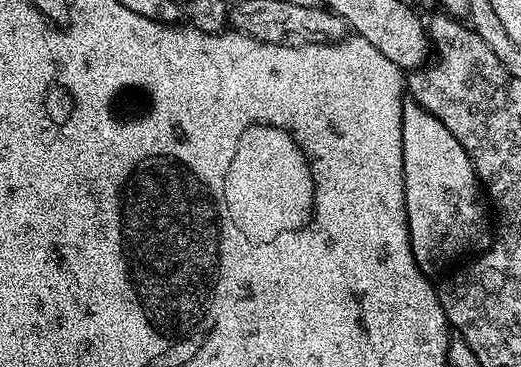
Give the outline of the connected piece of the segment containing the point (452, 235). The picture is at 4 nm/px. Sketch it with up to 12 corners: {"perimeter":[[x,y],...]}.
{"perimeter":[[410,98],[401,146],[409,242],[428,274],[490,248],[465,146]]}

